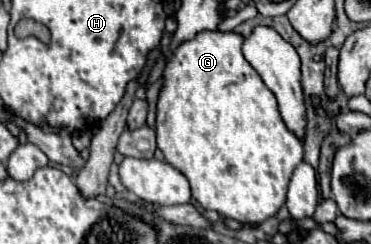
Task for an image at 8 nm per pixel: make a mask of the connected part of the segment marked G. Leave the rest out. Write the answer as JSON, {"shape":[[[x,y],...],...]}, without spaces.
{"shape":[[[200,32],[196,38],[182,42],[178,46],[178,50],[174,52],[174,56],[168,60],[166,70],[164,70],[164,88],[158,96],[158,112],[156,112],[156,134],[158,134],[158,148],[162,150],[164,158],[168,164],[172,164],[174,168],[178,168],[190,182],[192,188],[192,196],[194,200],[198,200],[198,204],[204,210],[216,210],[220,216],[224,218],[234,218],[242,224],[260,224],[272,216],[278,214],[278,210],[284,206],[286,202],[286,188],[288,188],[288,180],[292,170],[304,160],[304,146],[302,140],[286,128],[280,112],[278,112],[278,102],[274,98],[274,94],[266,88],[264,80],[260,78],[260,74],[246,62],[246,58],[242,56],[242,42],[244,36],[234,34],[234,32]]]}

